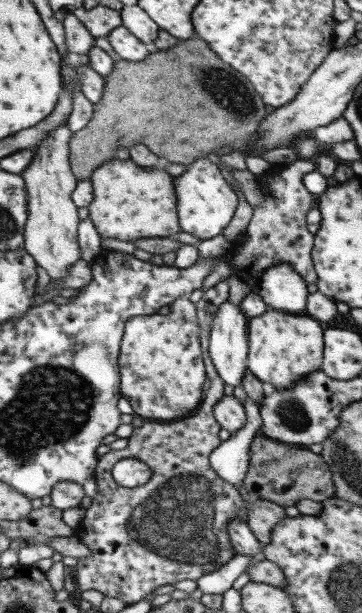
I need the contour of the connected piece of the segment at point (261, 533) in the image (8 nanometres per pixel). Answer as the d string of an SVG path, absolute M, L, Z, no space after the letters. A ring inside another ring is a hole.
M254 499L248 504L248 530L256 537L261 545L267 544L270 540L270 533L276 527L280 519L284 519L284 507L266 501Z

